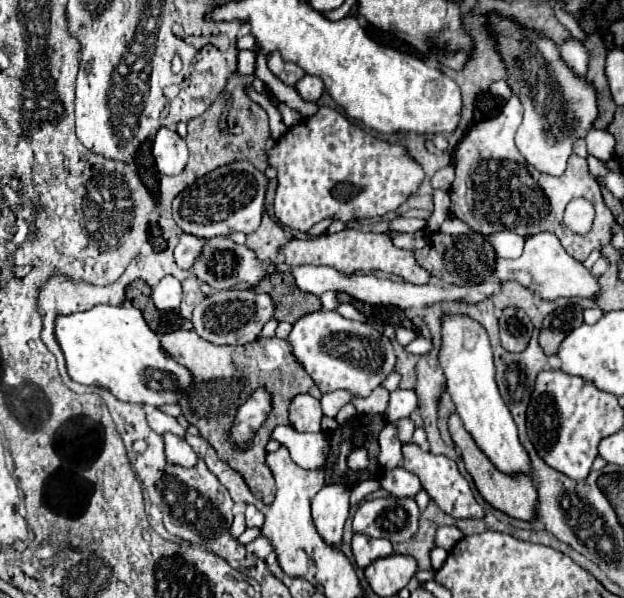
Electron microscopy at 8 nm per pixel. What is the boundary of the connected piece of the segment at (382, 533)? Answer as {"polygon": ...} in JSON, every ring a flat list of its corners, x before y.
{"polygon":[[370,499,358,507,352,531,400,543,418,531,418,517,420,509,414,499]]}

